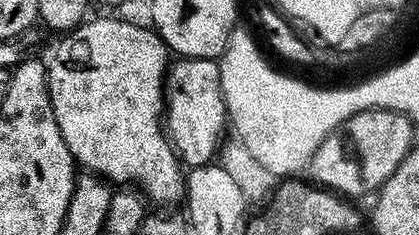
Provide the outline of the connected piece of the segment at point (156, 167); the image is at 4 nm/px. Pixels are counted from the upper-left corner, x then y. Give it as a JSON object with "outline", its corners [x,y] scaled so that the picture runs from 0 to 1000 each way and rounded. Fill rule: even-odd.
{"outline":[[[229,77],[222,94],[203,85],[179,128],[160,132],[146,157],[153,166],[110,243],[115,387],[148,596],[158,596],[158,630],[167,630],[174,677],[203,728],[236,740],[267,783],[296,783],[303,757],[317,757],[332,821],[356,864],[384,860],[401,877],[439,843],[444,740],[387,515],[396,485],[406,217],[370,123],[346,111],[303,94],[296,77]]]}

